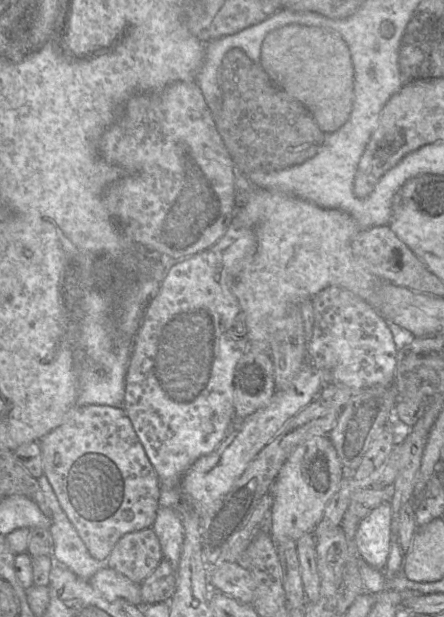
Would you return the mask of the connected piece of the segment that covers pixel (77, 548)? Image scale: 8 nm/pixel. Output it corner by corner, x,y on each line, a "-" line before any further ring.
42,474
37,480
51,511
52,524
49,531
54,541
52,558
65,565
81,579
88,581
99,570
106,567
105,561
96,560
91,556
62,510
47,477

